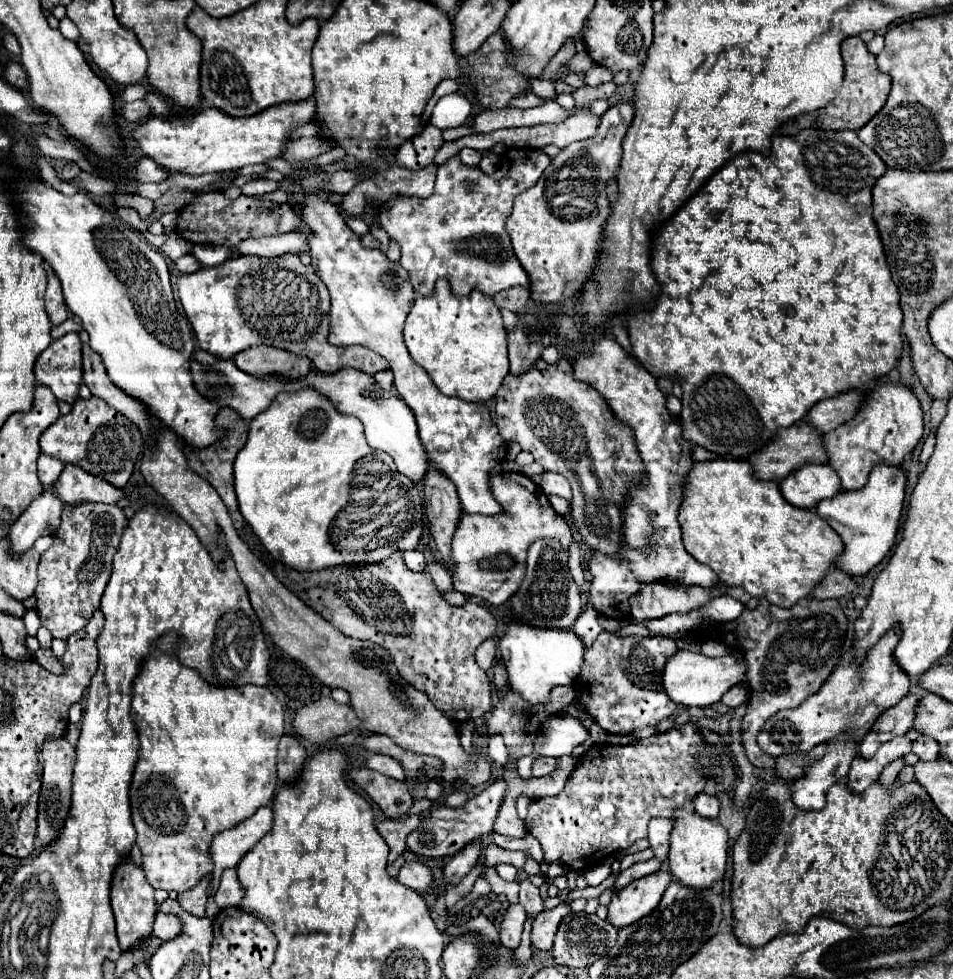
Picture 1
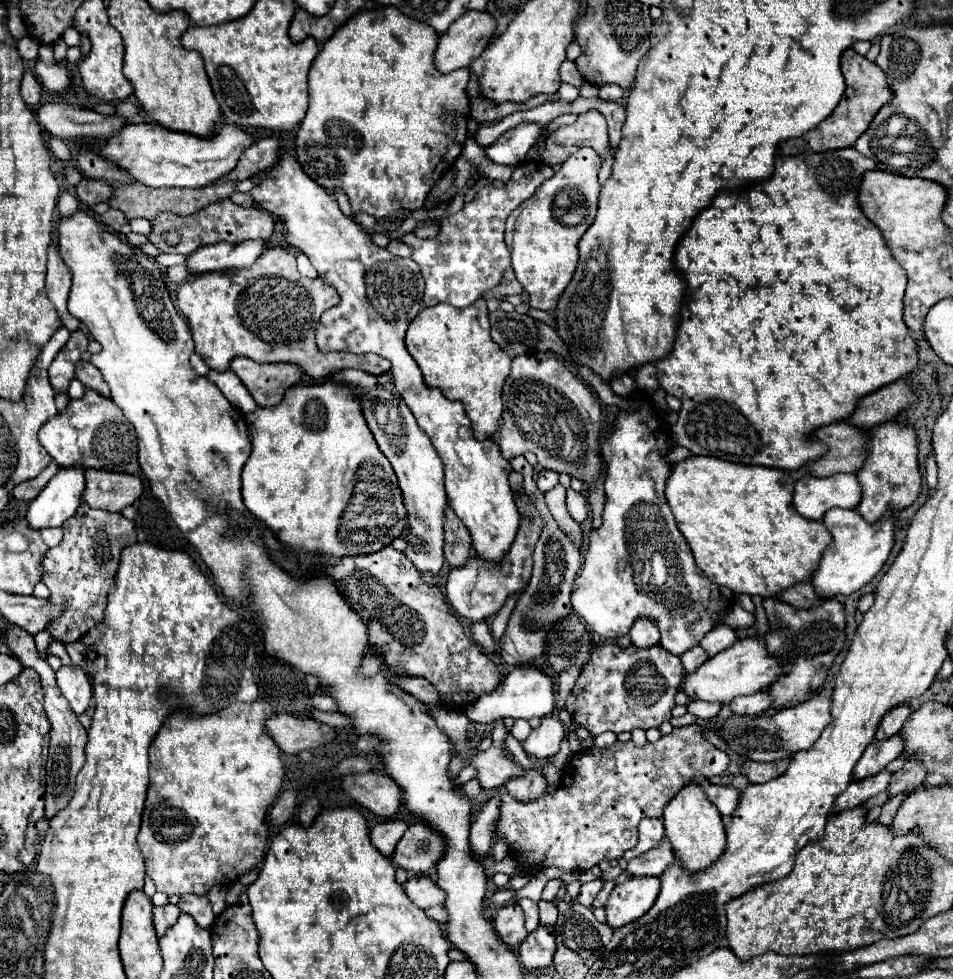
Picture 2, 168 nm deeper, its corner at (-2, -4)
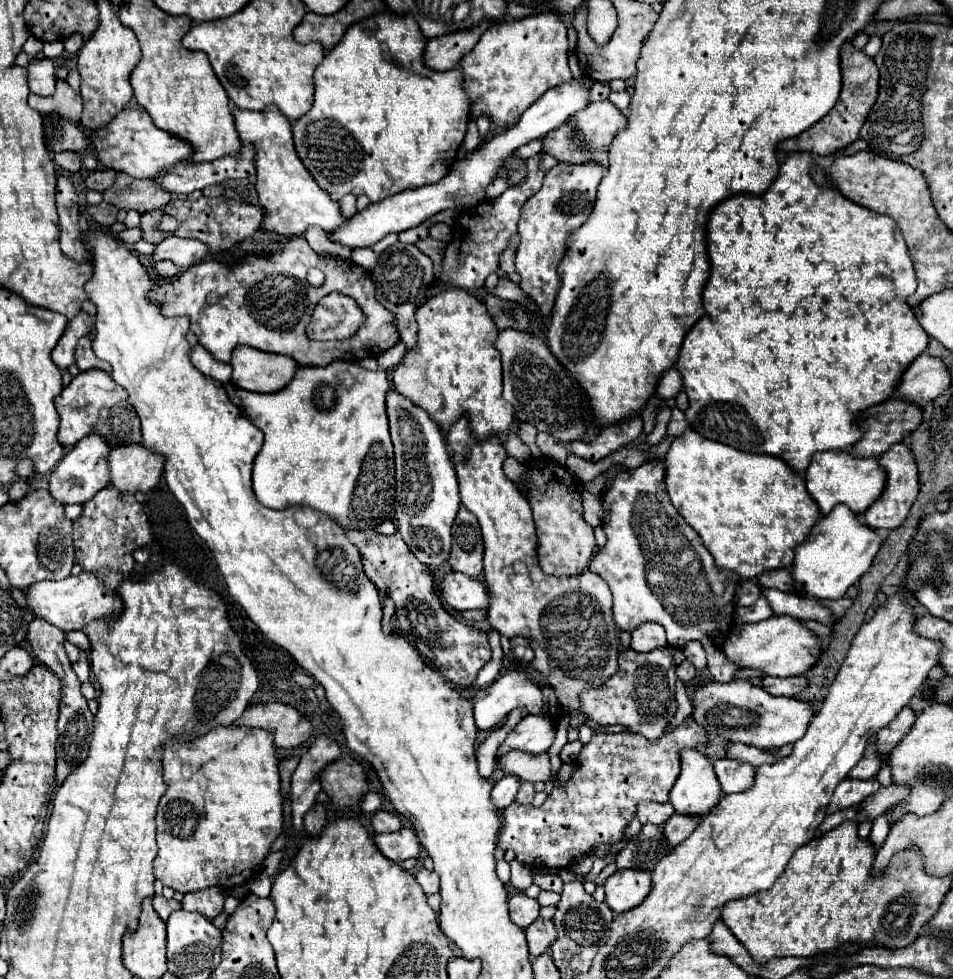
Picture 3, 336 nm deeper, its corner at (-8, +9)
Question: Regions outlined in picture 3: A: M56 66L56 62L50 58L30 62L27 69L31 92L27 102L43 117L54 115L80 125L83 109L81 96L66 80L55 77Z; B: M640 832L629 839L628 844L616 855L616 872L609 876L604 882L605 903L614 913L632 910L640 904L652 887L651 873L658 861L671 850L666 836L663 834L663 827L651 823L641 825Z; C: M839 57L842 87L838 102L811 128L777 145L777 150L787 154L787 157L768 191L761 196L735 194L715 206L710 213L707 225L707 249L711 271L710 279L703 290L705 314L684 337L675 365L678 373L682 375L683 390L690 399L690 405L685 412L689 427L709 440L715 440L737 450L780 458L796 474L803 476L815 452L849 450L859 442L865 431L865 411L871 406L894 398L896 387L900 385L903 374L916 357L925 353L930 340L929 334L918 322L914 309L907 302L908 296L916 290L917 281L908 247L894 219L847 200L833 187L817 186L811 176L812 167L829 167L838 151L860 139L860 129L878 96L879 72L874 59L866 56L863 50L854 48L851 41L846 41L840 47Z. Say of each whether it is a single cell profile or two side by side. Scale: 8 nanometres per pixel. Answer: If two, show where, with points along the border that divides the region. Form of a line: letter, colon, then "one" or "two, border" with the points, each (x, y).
A: two, border (57, 79), (54, 91), (51, 94), (41, 96), (31, 92)
B: two, border (617, 869), (641, 869), (650, 873)
C: two, border (787, 155), (790, 152), (802, 151), (817, 155), (834, 155)

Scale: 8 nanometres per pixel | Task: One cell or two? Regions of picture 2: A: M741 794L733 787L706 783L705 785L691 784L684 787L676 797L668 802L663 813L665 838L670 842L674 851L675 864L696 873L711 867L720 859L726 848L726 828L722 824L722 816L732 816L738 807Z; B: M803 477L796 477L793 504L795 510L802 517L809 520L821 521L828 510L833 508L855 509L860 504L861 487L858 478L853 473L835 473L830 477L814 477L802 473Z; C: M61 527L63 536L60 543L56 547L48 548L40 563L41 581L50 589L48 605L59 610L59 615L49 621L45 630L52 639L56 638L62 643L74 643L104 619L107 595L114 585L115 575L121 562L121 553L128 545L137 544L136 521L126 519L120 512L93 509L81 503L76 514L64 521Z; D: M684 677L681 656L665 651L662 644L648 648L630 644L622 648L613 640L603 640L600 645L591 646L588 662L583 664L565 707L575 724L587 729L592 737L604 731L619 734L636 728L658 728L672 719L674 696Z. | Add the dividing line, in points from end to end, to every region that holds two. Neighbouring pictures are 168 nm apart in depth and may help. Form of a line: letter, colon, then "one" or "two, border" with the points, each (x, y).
A: two, border (704, 785), (704, 794), (722, 815)
B: one
C: one
D: one

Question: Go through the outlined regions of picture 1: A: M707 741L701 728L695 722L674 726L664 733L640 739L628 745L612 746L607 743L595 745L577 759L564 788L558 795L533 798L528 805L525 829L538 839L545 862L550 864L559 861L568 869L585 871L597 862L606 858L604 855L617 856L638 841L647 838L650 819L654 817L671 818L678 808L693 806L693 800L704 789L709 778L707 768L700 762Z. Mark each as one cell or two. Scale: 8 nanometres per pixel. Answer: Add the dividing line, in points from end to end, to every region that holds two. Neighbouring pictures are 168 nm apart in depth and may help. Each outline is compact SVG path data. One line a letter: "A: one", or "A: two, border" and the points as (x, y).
A: one

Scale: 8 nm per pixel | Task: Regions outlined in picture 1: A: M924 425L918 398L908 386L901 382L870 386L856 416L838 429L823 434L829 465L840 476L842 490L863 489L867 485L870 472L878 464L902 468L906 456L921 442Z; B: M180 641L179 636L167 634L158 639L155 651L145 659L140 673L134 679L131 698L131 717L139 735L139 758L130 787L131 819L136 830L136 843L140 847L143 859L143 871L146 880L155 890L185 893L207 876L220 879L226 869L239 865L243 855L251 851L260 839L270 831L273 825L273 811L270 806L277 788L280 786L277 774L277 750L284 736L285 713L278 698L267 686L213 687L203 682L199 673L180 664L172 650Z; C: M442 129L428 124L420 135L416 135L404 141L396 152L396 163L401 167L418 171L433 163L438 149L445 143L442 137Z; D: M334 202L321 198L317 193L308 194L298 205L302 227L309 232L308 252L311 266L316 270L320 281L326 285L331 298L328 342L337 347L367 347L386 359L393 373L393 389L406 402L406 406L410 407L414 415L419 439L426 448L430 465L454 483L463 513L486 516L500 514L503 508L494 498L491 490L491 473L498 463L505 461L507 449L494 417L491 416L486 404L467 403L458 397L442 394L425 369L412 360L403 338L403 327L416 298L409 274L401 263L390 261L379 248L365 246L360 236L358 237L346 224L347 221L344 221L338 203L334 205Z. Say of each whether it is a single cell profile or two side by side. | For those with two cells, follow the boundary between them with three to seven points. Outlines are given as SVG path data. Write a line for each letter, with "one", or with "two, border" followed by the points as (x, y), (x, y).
A: one
B: two, border (269, 805), (260, 806), (236, 826), (222, 830), (213, 838), (209, 848), (212, 875)
C: one
D: one

